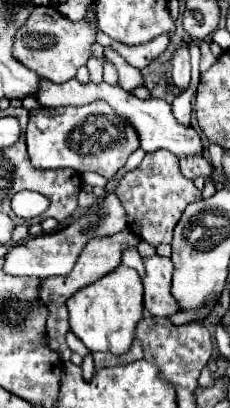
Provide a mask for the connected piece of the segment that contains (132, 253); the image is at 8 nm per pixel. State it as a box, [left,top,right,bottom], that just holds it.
[122,248,144,276]

